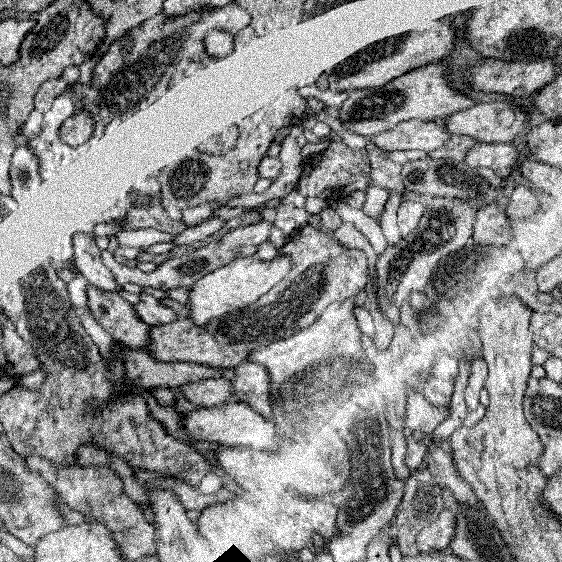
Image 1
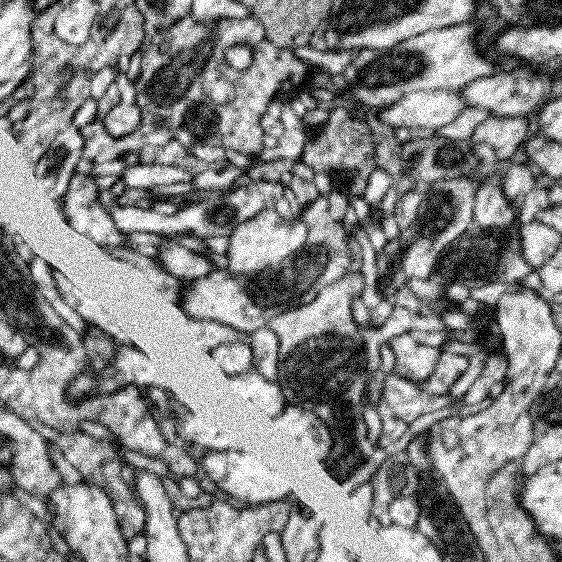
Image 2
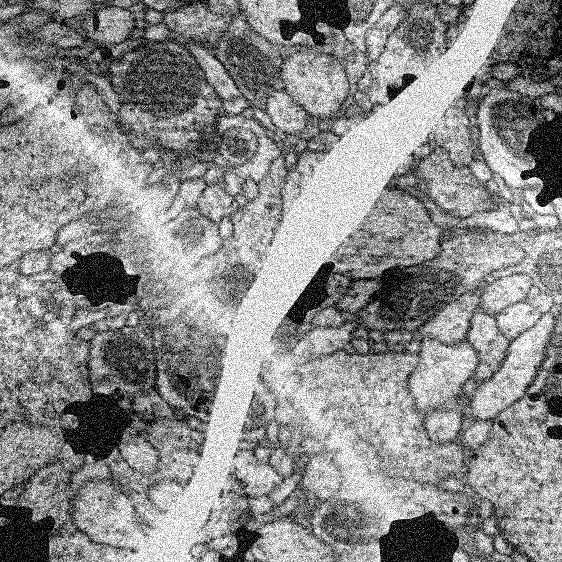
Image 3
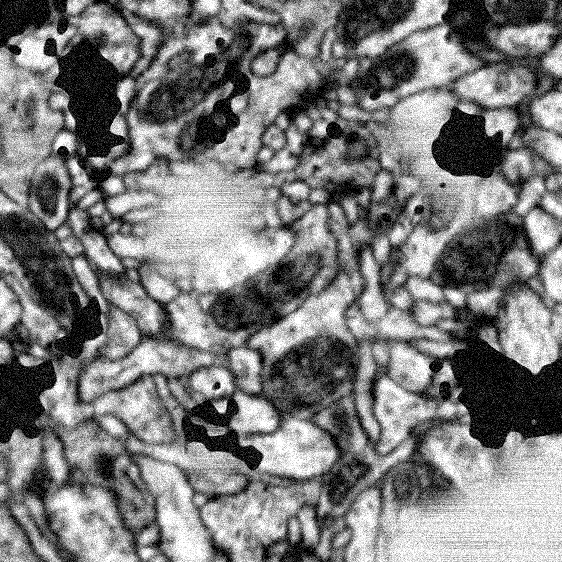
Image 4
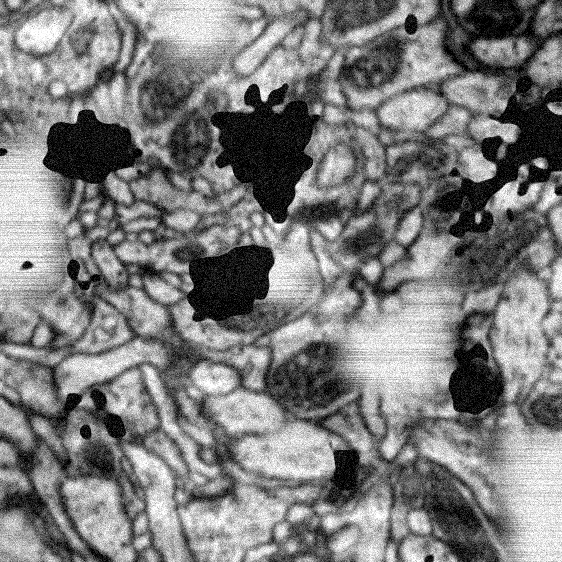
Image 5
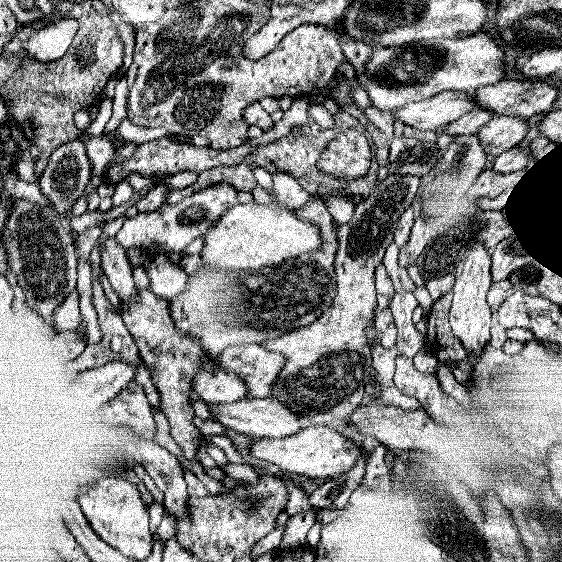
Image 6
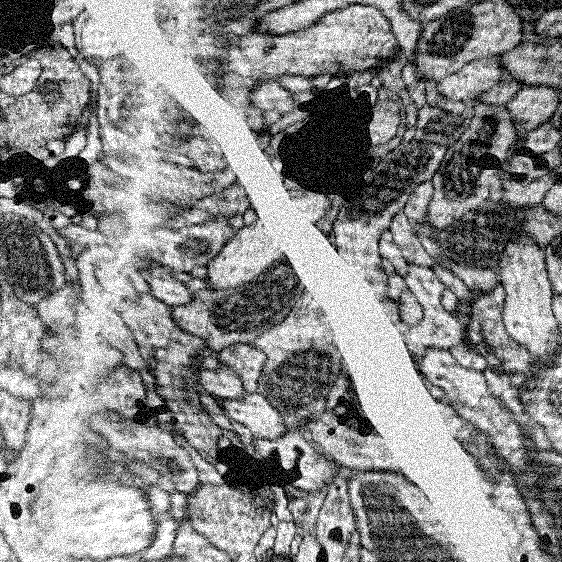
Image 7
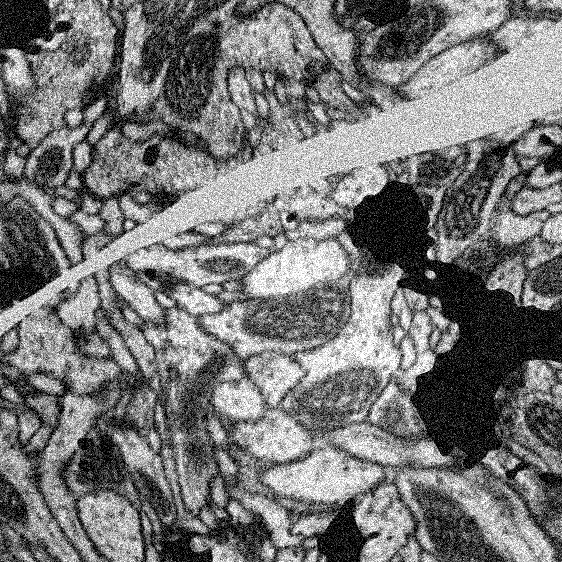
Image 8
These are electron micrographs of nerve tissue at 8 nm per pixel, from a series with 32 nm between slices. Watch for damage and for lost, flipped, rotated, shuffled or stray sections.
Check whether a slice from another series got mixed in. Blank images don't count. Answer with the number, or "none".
3

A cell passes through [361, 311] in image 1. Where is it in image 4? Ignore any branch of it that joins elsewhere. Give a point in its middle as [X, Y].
[363, 330]

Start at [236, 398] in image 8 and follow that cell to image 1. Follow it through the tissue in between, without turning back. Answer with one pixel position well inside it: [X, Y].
[207, 393]

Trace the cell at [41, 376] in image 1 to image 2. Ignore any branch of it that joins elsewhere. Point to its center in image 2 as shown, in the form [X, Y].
[29, 358]

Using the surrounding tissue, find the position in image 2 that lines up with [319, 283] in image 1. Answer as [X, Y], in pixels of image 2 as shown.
[321, 263]

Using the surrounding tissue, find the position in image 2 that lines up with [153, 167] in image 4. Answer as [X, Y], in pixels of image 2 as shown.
[170, 145]

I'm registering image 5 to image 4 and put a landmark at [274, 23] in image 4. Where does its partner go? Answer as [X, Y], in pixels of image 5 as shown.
[254, 20]

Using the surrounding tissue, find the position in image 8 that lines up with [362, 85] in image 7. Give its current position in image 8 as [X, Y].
[303, 98]

